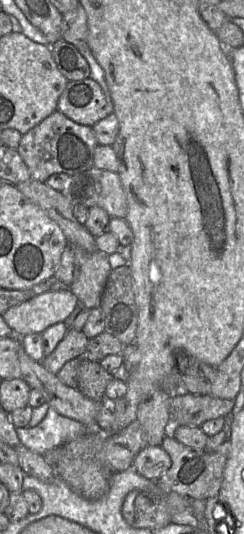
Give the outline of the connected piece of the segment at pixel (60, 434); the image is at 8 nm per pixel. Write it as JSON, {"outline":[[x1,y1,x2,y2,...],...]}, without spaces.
{"outline":[[50,406,44,419,35,427,16,428,22,445,44,455,48,451,83,436,87,428,80,422,61,415]]}

